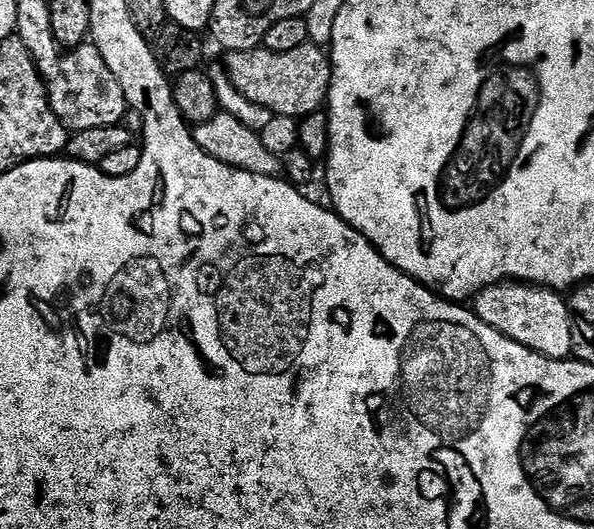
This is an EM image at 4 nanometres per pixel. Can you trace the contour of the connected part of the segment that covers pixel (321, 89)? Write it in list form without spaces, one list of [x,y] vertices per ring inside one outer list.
[[[306,43],[295,51],[276,53],[264,47],[234,49],[224,54],[223,64],[231,83],[251,99],[267,107],[270,113],[298,119],[318,112],[326,104],[331,83],[332,65],[322,46]]]

